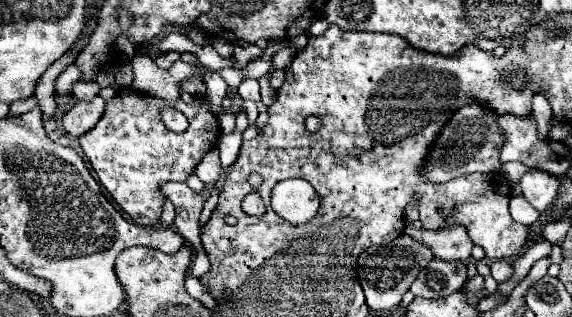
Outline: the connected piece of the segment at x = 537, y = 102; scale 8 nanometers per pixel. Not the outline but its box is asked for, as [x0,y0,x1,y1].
[533,93,551,138]

